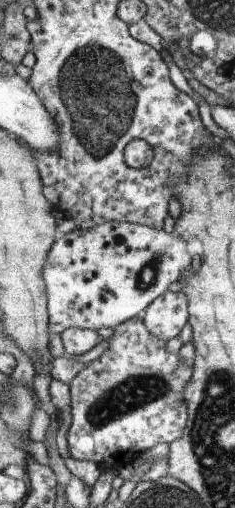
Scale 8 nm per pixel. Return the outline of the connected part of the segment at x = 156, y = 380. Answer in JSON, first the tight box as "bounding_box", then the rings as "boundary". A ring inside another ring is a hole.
{"bounding_box":[66,316,194,467],"boundary":[[[143,316],[134,317],[134,319],[130,319],[130,321],[116,328],[109,343],[110,347],[108,350],[98,360],[89,363],[70,384],[72,422],[70,423],[66,440],[70,458],[78,461],[91,461],[96,464],[101,462],[105,464],[111,463],[118,467],[121,464],[134,464],[142,454],[158,445],[158,443],[168,443],[168,445],[171,445],[184,435],[184,431],[189,423],[189,408],[185,404],[185,389],[194,373],[194,363],[190,364],[182,360],[178,353],[168,351],[166,349],[167,342],[158,339],[158,337],[152,335],[152,332],[148,331]]]}

